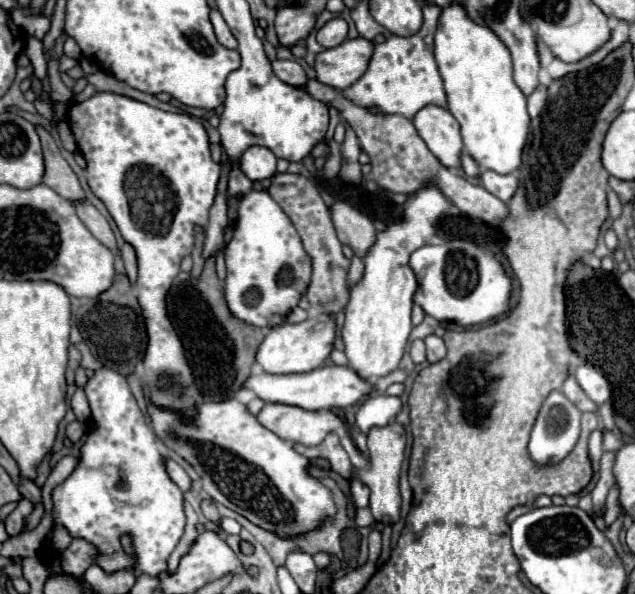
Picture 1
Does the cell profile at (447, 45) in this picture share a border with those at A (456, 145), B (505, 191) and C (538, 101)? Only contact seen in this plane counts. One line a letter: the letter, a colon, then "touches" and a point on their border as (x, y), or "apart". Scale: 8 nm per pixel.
A: touches (459, 126)
B: touches (499, 172)
C: touches (527, 110)

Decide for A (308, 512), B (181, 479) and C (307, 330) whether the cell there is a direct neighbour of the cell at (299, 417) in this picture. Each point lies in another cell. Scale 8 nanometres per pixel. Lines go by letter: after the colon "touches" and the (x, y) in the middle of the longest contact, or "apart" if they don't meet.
A: touches (273, 432)
B: apart
C: apart

